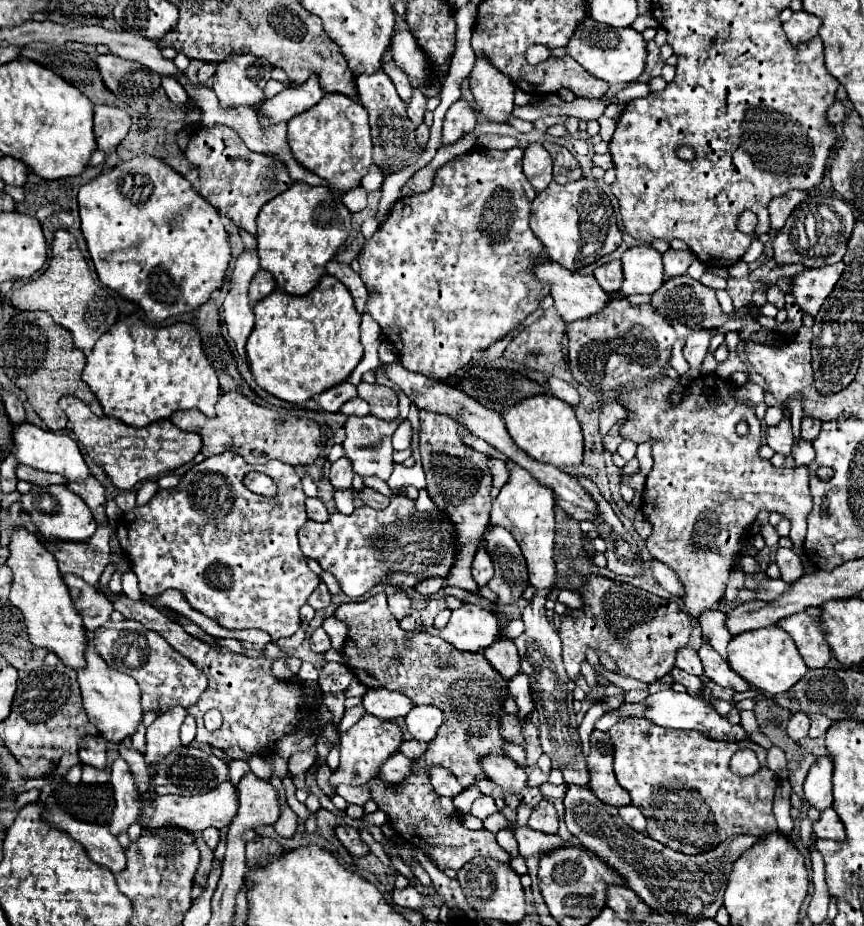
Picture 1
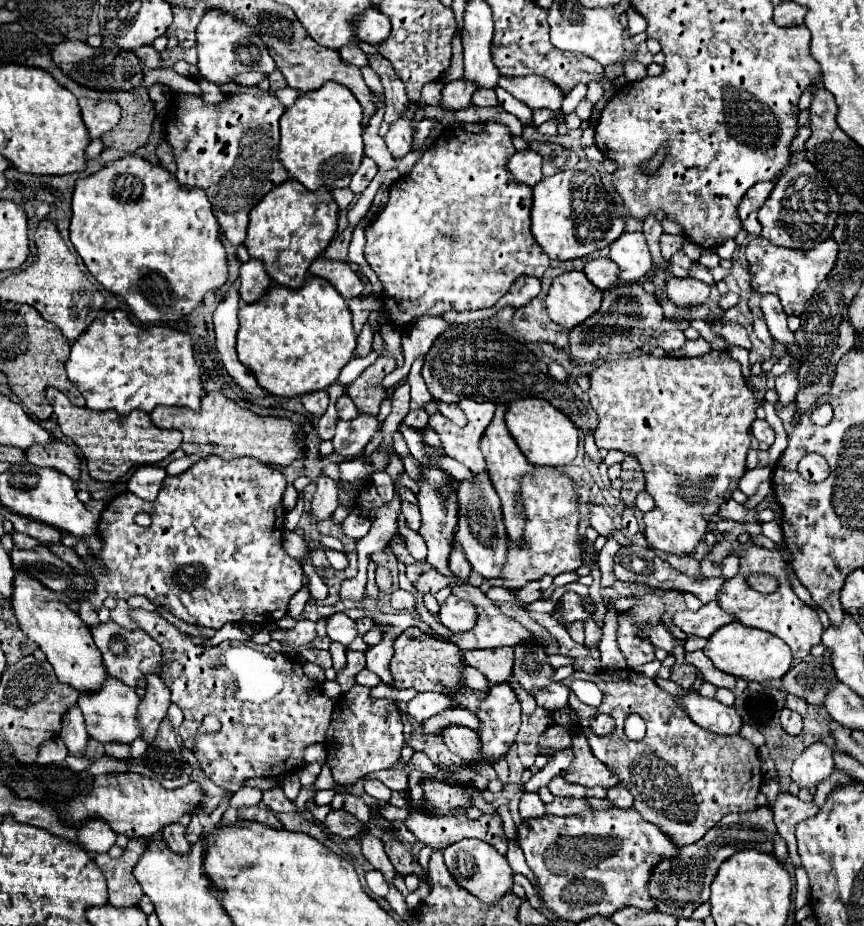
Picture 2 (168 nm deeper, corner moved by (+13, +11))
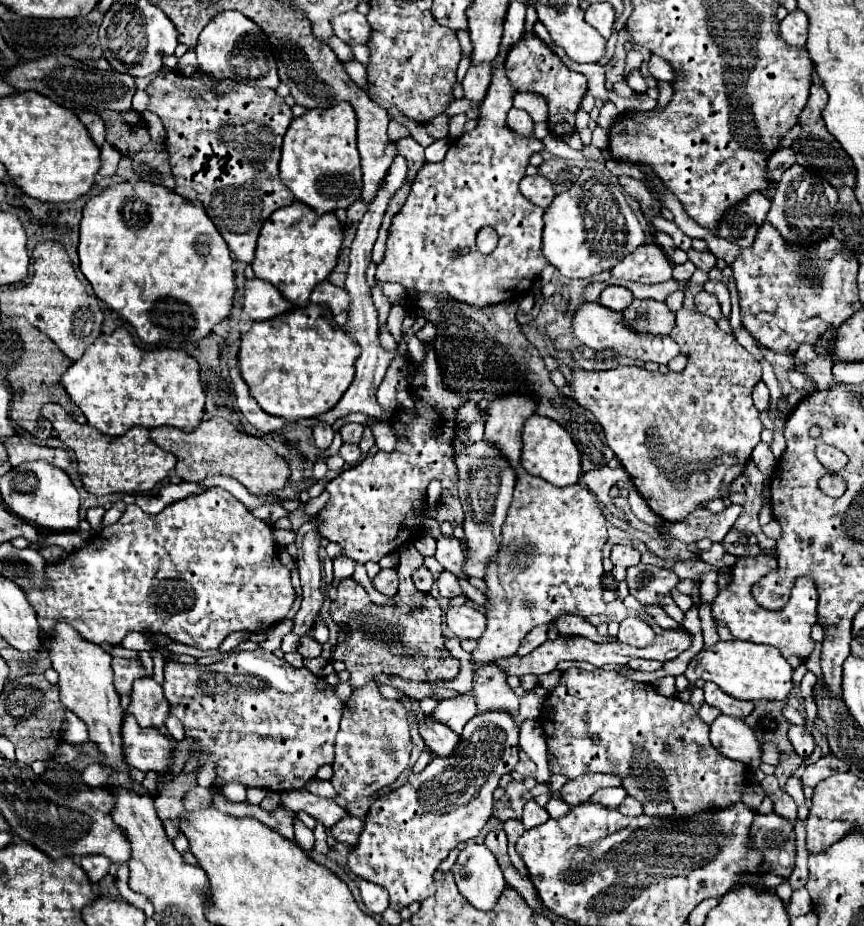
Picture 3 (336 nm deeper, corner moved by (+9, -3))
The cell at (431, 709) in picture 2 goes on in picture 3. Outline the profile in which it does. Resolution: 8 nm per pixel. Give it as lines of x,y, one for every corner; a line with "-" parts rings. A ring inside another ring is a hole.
462,694
462,696
440,700
438,706
436,706
436,710
432,712
432,718
436,722
446,724
456,734
462,734
464,724
476,712
478,712
478,708
476,708
476,702
474,702
474,694

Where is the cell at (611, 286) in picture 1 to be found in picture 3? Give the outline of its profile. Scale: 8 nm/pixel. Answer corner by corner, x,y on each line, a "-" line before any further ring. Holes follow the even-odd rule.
608,284
602,294
600,294
600,304
610,308
610,310
616,310
616,312
622,312
630,302
634,300
632,292
626,288
626,286
618,286
618,284

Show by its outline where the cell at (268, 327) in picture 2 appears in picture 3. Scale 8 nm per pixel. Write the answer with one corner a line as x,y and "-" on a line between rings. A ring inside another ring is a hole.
308,304
304,308
294,308
272,320
252,322
252,328
242,334
238,350
238,366
242,378
250,386
250,394
256,398
262,410
272,416
282,416
296,422
298,418
316,418
328,412
348,390
354,378
354,362
358,358
358,346
318,304

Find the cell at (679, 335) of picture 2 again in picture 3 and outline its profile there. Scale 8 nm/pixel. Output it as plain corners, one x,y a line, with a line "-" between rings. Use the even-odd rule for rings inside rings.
584,302
580,304
574,312
568,314
572,322
572,334
588,348
592,350
604,350
612,348
620,356
630,356
630,358
640,358
644,362
656,362
656,364
668,364
672,358
680,354
678,344
670,336
650,336
650,334
638,334
622,324
622,314
614,312
598,302

